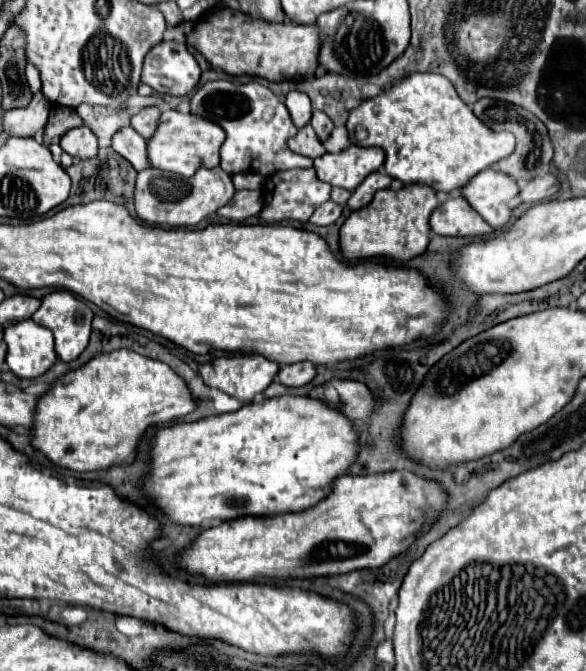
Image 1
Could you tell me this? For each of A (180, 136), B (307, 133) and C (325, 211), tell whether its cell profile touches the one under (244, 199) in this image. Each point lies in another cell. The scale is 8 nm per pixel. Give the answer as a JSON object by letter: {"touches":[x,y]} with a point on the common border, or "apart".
{"A":"apart","B":"apart","C":"apart"}

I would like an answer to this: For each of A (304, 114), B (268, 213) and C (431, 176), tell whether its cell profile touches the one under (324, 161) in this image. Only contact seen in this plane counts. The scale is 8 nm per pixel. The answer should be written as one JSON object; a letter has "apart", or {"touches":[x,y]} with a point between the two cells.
{"A":"apart","B":{"touches":[319,178]},"C":{"touches":[373,146]}}

